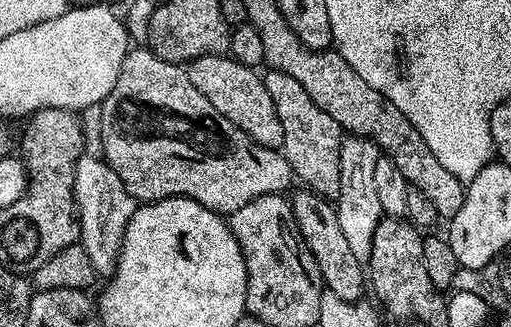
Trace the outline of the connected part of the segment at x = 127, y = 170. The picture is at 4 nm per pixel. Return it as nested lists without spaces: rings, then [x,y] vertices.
[[[130,47],[111,94],[99,105],[100,155],[138,202],[186,196],[207,210],[228,214],[251,198],[281,194],[295,177],[284,152],[259,146],[227,122],[191,83],[182,65],[159,58],[148,47]]]

